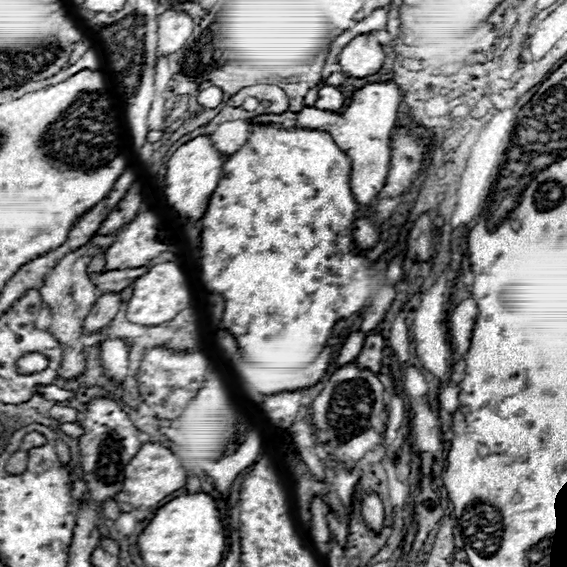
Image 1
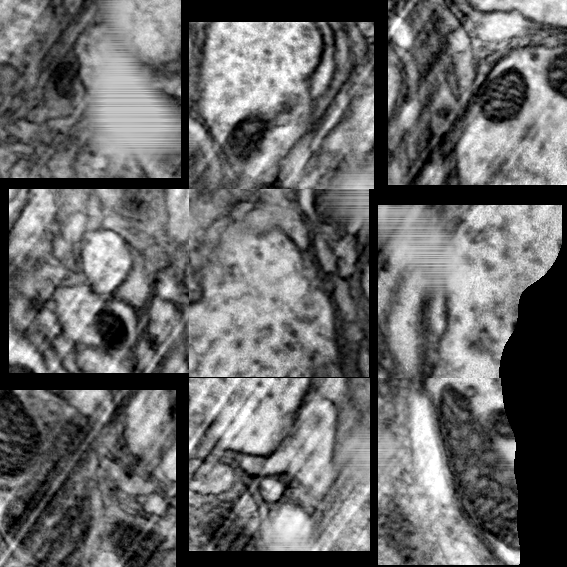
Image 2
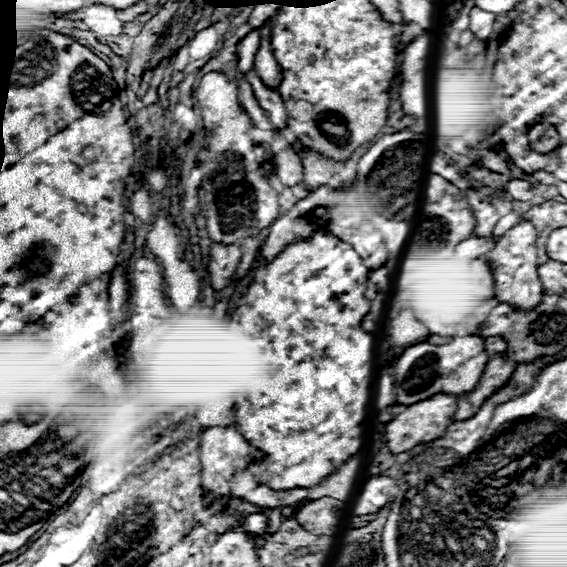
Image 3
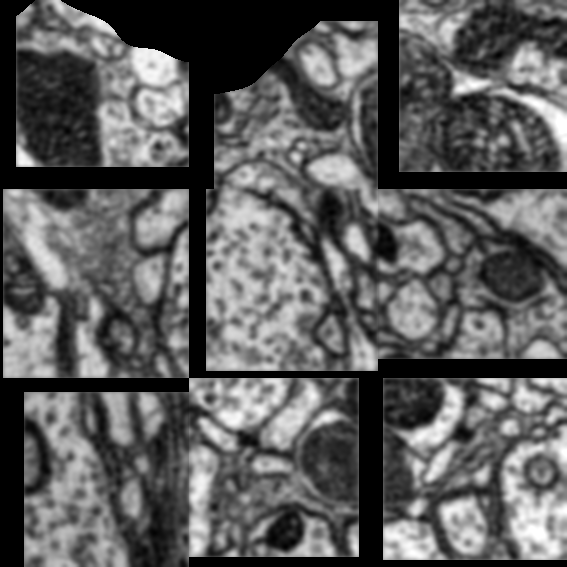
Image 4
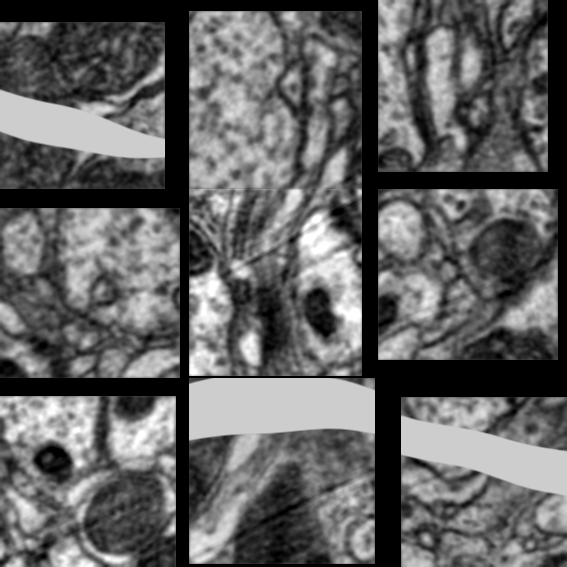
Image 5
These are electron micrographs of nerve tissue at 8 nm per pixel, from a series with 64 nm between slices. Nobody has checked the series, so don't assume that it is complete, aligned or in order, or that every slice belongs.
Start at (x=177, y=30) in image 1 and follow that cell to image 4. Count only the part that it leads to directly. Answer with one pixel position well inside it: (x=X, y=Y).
(x=317, y=62)

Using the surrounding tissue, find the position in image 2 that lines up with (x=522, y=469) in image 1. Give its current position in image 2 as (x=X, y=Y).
(x=532, y=157)

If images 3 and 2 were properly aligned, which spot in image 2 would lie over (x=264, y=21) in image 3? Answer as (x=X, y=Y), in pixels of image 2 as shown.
(x=331, y=30)

